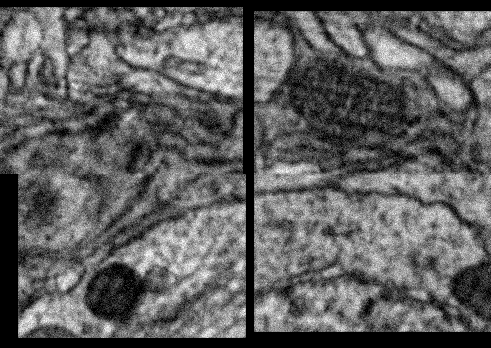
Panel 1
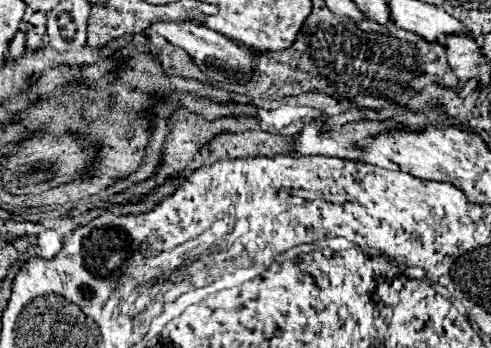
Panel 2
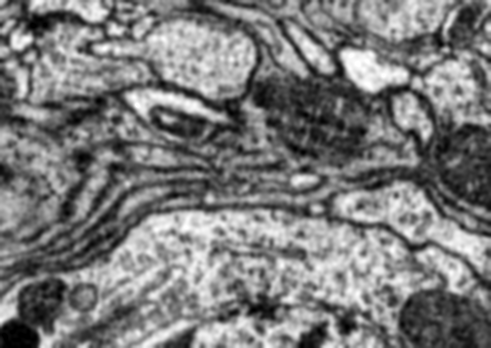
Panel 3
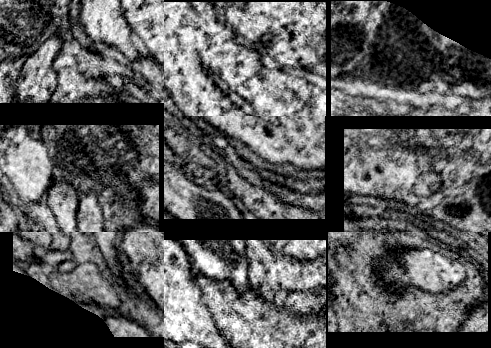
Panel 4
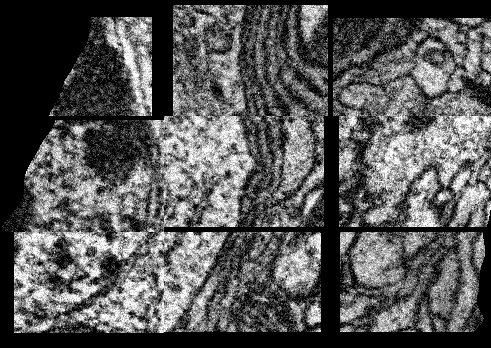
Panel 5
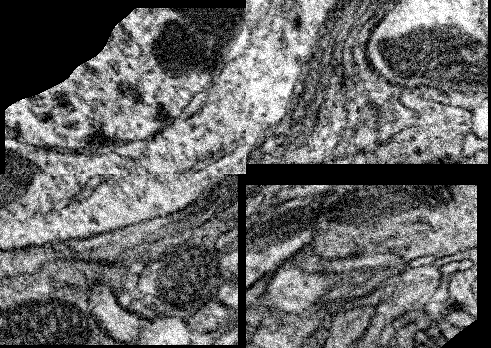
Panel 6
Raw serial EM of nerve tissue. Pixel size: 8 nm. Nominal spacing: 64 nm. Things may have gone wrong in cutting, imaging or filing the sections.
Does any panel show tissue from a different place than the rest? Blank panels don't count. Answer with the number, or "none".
none

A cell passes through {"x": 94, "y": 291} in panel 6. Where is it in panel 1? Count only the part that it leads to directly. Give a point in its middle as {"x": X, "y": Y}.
{"x": 451, "y": 88}

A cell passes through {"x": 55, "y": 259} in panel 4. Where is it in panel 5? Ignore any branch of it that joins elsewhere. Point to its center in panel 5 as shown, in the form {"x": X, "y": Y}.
{"x": 422, "y": 323}

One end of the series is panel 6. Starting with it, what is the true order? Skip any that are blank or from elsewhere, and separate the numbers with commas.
6, 5, 4, 3, 2, 1

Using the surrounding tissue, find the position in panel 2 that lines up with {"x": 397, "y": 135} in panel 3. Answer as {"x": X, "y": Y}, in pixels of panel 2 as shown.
{"x": 451, "y": 91}

